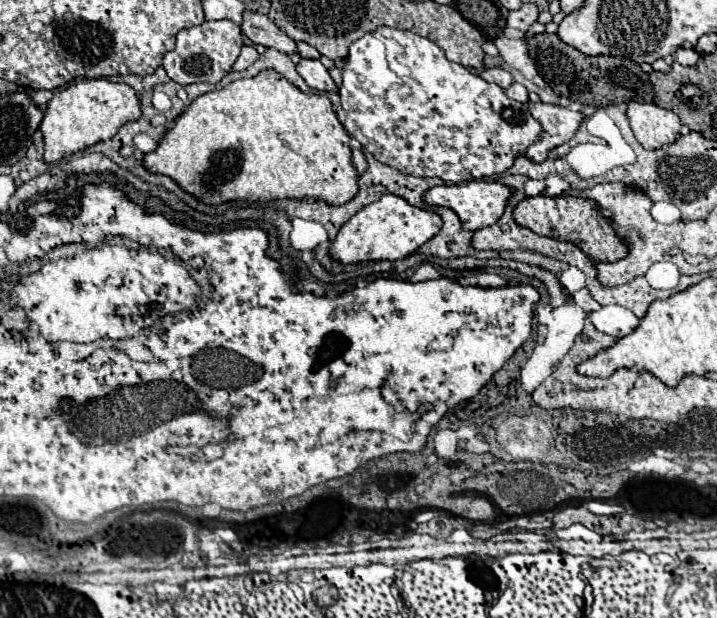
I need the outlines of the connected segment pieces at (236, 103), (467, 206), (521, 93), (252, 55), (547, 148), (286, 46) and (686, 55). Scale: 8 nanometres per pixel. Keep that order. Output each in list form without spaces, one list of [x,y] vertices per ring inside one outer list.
[[[262,71],[252,79],[238,79],[238,81],[228,83],[222,89],[208,91],[208,93],[196,97],[190,103],[190,107],[176,119],[174,127],[170,131],[166,131],[166,135],[158,143],[156,151],[144,155],[142,165],[150,173],[160,173],[160,175],[172,177],[180,185],[182,191],[194,195],[200,203],[206,203],[206,205],[216,205],[216,201],[226,203],[226,201],[274,201],[274,199],[318,199],[318,201],[324,201],[328,205],[342,205],[342,203],[348,203],[358,193],[358,175],[356,175],[356,169],[352,165],[352,153],[350,153],[348,141],[350,141],[350,135],[346,133],[346,129],[338,121],[326,95],[302,93],[298,87],[288,83],[280,73]]]
[[[468,181],[468,183],[460,183],[460,185],[442,185],[442,187],[432,187],[430,191],[424,193],[422,201],[426,205],[438,205],[438,207],[448,207],[452,209],[458,219],[462,221],[462,227],[466,231],[478,231],[484,227],[494,225],[506,207],[508,197],[512,195],[512,189],[496,183],[496,181]]]
[[[512,83],[508,89],[506,89],[506,95],[514,101],[520,101],[520,103],[528,103],[528,91],[524,85],[520,83]]]
[[[242,47],[240,57],[238,57],[236,63],[232,65],[232,71],[244,71],[244,69],[248,69],[256,59],[258,59],[258,53],[256,53],[254,47]]]
[[[528,103],[528,107],[532,111],[532,117],[540,121],[544,133],[542,133],[542,141],[526,151],[526,157],[530,157],[530,161],[534,163],[542,163],[552,149],[564,145],[574,137],[582,121],[582,113],[548,103],[536,103],[536,105]]]
[[[244,11],[242,33],[252,43],[260,43],[264,47],[274,47],[286,55],[292,55],[298,51],[296,43],[286,33],[282,33],[266,15],[260,15],[254,11]]]
[[[678,49],[678,51],[676,51],[676,61],[678,61],[680,65],[696,65],[698,57],[700,57],[700,55],[698,55],[694,49]]]

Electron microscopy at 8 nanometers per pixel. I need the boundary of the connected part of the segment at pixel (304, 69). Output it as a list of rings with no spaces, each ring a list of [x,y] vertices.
[[[300,59],[298,63],[298,73],[302,75],[302,79],[306,81],[306,85],[314,91],[326,91],[326,93],[336,93],[338,87],[336,83],[332,81],[328,69],[320,63],[320,61],[314,61],[314,59]]]

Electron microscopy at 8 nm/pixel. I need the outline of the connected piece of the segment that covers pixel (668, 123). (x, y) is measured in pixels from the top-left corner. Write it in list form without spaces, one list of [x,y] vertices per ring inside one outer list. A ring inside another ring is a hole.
[[[628,103],[630,127],[644,149],[660,149],[670,145],[680,135],[680,119],[676,113],[658,107],[656,103]]]

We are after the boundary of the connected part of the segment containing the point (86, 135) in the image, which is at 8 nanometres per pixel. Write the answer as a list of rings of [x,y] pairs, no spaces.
[[[80,79],[62,87],[50,99],[40,131],[44,135],[44,161],[54,163],[72,153],[84,151],[100,141],[112,139],[130,121],[140,119],[140,99],[130,85],[108,79]]]

